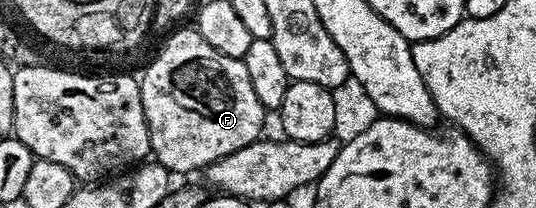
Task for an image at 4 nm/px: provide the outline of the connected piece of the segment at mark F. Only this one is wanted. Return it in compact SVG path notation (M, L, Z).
M191 26L176 27L164 40L167 41L163 49L156 54L147 73L141 76L139 85L154 159L172 174L199 172L259 140L264 135L265 109L253 90L253 82L249 82L249 70L245 70L242 60L229 58L229 54L221 54L221 50L213 50L213 46L209 46L209 42L205 42L205 38L201 38Z

